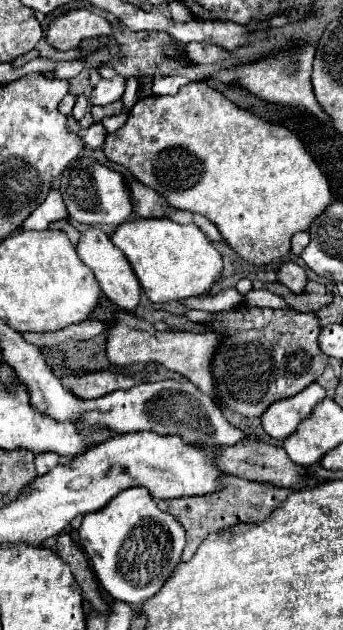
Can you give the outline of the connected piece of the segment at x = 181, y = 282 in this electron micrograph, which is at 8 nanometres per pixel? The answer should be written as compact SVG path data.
M136 219L118 225L112 243L130 261L142 289L154 303L200 297L220 281L222 255L198 225L178 225L170 219Z

